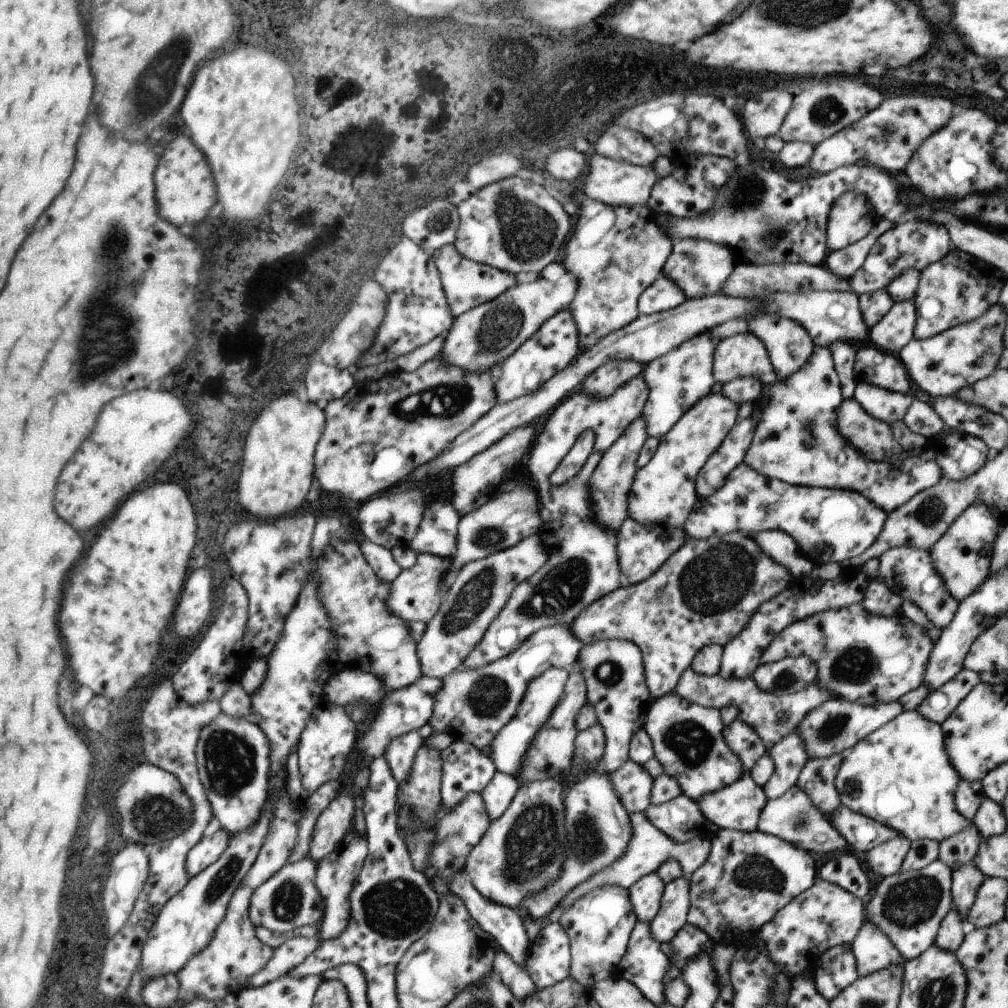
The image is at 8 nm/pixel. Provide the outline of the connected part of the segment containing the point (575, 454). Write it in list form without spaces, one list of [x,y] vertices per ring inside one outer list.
[[[591,430],[581,432],[581,436],[577,438],[577,442],[573,444],[573,448],[567,452],[567,456],[559,462],[557,470],[549,476],[549,484],[551,486],[561,486],[563,482],[567,482],[569,478],[573,478],[579,468],[585,464],[591,448],[595,444],[595,434]]]

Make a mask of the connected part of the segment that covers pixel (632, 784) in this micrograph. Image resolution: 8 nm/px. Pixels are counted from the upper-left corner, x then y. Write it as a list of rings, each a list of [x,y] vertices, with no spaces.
[[[629,758],[625,764],[617,768],[617,772],[607,774],[607,778],[629,814],[643,814],[647,810],[647,806],[651,804],[653,778],[641,764]]]

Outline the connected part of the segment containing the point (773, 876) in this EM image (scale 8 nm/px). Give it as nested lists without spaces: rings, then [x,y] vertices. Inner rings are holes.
[[[717,830],[711,838],[711,856],[707,862],[689,876],[689,892],[691,892],[691,910],[687,922],[703,930],[713,944],[731,946],[739,942],[747,942],[757,932],[769,924],[779,910],[783,910],[795,896],[801,896],[815,882],[815,864],[807,850],[793,846],[777,836],[769,836],[765,832],[737,832],[737,830]]]

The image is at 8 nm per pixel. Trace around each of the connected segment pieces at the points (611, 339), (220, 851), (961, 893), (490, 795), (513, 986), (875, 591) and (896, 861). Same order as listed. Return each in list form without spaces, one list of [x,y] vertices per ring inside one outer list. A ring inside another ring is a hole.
[[[773,292],[773,294],[767,294],[765,298],[755,298],[755,300],[729,298],[725,294],[715,294],[709,298],[701,298],[701,300],[685,300],[681,306],[677,306],[673,310],[651,314],[651,316],[637,316],[629,326],[625,326],[617,332],[611,332],[609,336],[599,340],[593,348],[585,348],[585,352],[581,352],[569,366],[565,366],[561,372],[557,372],[553,378],[549,378],[535,392],[521,396],[521,398],[507,402],[507,404],[497,404],[495,408],[491,408],[491,412],[487,412],[487,416],[483,416],[483,420],[479,420],[479,424],[473,424],[471,428],[467,428],[467,432],[463,432],[463,436],[459,436],[459,440],[455,440],[455,444],[451,444],[451,448],[447,448],[447,452],[443,452],[443,456],[439,456],[439,460],[431,460],[429,464],[425,464],[427,468],[417,468],[419,472],[413,472],[411,478],[421,480],[425,474],[437,474],[439,470],[455,468],[455,466],[463,464],[465,460],[469,460],[471,456],[475,456],[477,452],[491,446],[501,436],[515,430],[517,426],[523,426],[535,418],[543,416],[555,404],[563,402],[565,396],[571,394],[583,382],[583,378],[589,376],[591,372],[595,372],[595,368],[601,364],[607,364],[613,360],[617,360],[617,362],[619,360],[635,360],[637,364],[645,366],[651,360],[657,360],[657,358],[665,356],[667,352],[675,350],[685,340],[691,340],[697,334],[709,332],[711,328],[717,328],[723,322],[735,320],[735,318],[759,320],[763,316],[781,316],[787,320],[795,320],[797,324],[803,324],[803,328],[807,328],[807,332],[811,332],[811,342],[815,342],[815,346],[819,346],[819,348],[827,348],[831,342],[837,342],[837,340],[849,342],[855,346],[861,346],[863,338],[869,340],[869,328],[863,322],[859,298],[853,292],[843,292],[843,294],[841,292],[805,292],[805,294],[801,294],[801,292],[799,294]]]
[[[219,828],[213,836],[205,836],[189,854],[187,858],[187,872],[191,878],[199,876],[201,872],[209,870],[213,864],[217,864],[223,854],[229,850],[231,834],[223,828]]]
[[[973,860],[969,864],[965,864],[963,868],[953,872],[953,884],[951,884],[951,902],[953,902],[953,910],[959,912],[959,916],[965,920],[979,886],[983,884],[985,874],[973,864]]]
[[[495,772],[493,780],[481,792],[485,810],[487,810],[487,816],[491,818],[491,822],[499,820],[509,810],[513,798],[517,796],[517,790],[519,790],[519,782],[515,776]]]
[[[501,948],[495,956],[495,962],[493,962],[493,972],[503,980],[503,984],[511,990],[511,994],[523,1002],[527,1000],[531,994],[537,992],[537,986],[535,982],[531,980],[531,976],[527,974],[527,970],[521,966],[521,964],[515,964],[511,960],[509,954],[505,954]]]
[[[873,580],[869,582],[869,586],[863,594],[861,606],[867,614],[879,616],[879,618],[903,616],[901,614],[901,598],[897,594],[893,594],[885,584],[879,584]]]
[[[895,836],[893,840],[887,840],[885,844],[879,844],[863,854],[863,860],[869,866],[869,872],[875,872],[883,878],[895,876],[911,848],[911,840]]]

